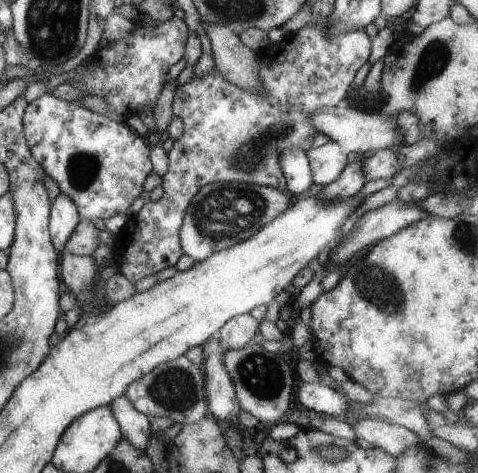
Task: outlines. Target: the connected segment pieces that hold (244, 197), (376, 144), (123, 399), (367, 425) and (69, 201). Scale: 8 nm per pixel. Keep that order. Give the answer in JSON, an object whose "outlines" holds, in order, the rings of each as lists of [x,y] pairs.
{"outlines":[[[[210,183],[192,200],[181,228],[181,247],[185,255],[201,263],[216,252],[229,249],[251,239],[261,228],[289,210],[291,192],[259,184]]],[[[350,103],[337,108],[319,109],[315,114],[309,114],[309,120],[313,120],[313,126],[317,126],[320,133],[337,142],[347,154],[358,153],[363,156],[374,152],[394,149],[405,146],[405,136],[397,124],[396,116],[383,116],[379,112],[360,110]]],[[[127,395],[118,397],[111,405],[117,421],[120,423],[123,436],[137,448],[146,450],[151,440],[151,419],[135,408]]],[[[369,418],[353,421],[353,430],[359,440],[367,441],[374,448],[384,448],[393,454],[399,454],[423,444],[420,439],[403,426],[395,426],[387,419]]],[[[59,193],[52,204],[50,232],[57,251],[63,253],[69,238],[72,238],[82,219],[77,202],[73,202],[73,198],[69,198],[67,194]]]]}

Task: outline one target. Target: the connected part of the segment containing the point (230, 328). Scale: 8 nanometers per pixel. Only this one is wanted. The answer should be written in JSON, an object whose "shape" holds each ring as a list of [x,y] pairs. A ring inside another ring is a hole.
{"shape":[[[253,314],[234,317],[217,335],[226,351],[238,350],[253,343],[259,332],[259,320]]]}

